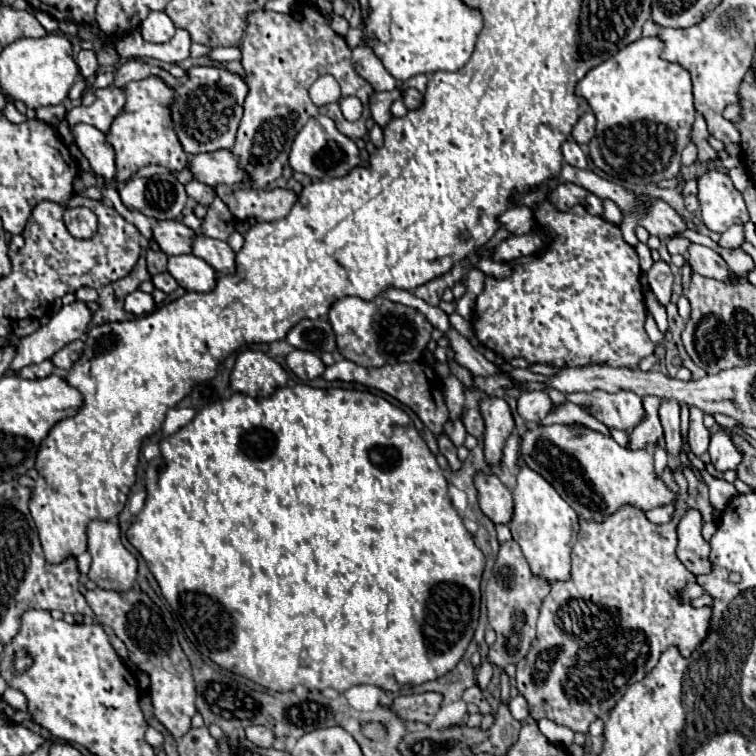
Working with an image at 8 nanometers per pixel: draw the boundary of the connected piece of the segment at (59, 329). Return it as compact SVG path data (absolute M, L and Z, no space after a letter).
M82 301L64 305L56 315L50 317L46 325L42 325L38 331L18 341L10 369L18 373L26 365L50 359L64 345L72 343L74 339L80 339L86 333L90 317L92 313Z

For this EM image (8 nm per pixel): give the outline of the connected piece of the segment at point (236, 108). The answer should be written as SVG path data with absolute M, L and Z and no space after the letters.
M214 65L192 67L180 79L172 77L168 71L160 67L154 67L154 75L166 81L166 85L170 85L174 91L174 101L170 105L172 123L178 141L182 143L182 149L186 153L194 155L194 153L218 151L218 149L230 149L234 145L236 129L242 119L242 105L248 93L248 85L240 75Z

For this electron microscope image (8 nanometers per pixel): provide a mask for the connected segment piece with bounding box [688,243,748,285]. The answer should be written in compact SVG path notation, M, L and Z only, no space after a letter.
M692 243L688 247L688 263L696 273L700 273L704 277L712 277L712 279L732 283L732 285L748 283L746 275L730 273L730 269L726 269L726 261L722 261L722 257L718 257L716 251L712 251L704 245L694 245Z

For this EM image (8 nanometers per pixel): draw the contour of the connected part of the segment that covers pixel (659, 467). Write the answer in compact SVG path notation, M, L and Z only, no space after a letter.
M656 447L656 451L654 451L654 473L658 473L658 477L662 477L666 467L668 467L668 455L666 455L666 451L662 451L662 447Z

